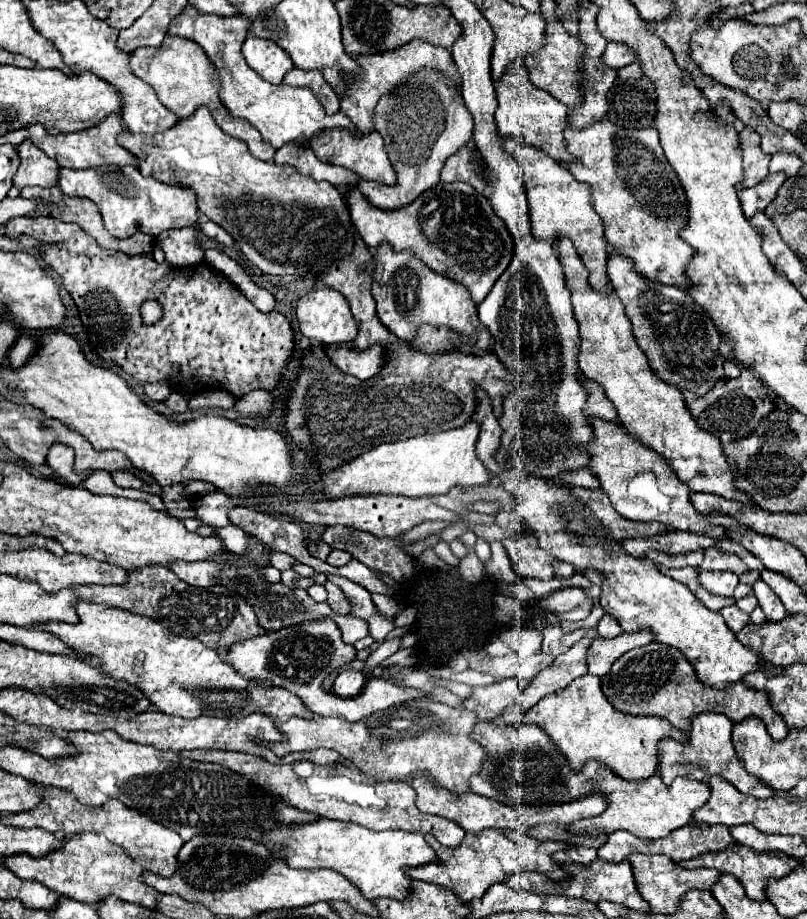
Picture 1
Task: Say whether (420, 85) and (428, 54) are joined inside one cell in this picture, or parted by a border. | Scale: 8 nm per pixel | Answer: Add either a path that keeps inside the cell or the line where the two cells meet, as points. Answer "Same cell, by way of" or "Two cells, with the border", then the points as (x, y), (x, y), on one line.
Two cells, with the border (376, 132), (376, 105), (384, 97), (391, 95), (410, 77), (416, 76), (416, 73), (423, 71), (440, 72), (445, 84), (461, 90)

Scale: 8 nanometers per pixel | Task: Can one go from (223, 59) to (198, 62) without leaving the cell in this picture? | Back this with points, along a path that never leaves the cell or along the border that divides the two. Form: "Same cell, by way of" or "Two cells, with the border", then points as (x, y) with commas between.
Two cells, with the border (168, 34), (192, 40), (204, 49), (210, 61), (216, 66), (216, 71), (218, 71), (221, 79), (220, 99), (228, 108), (230, 114)

